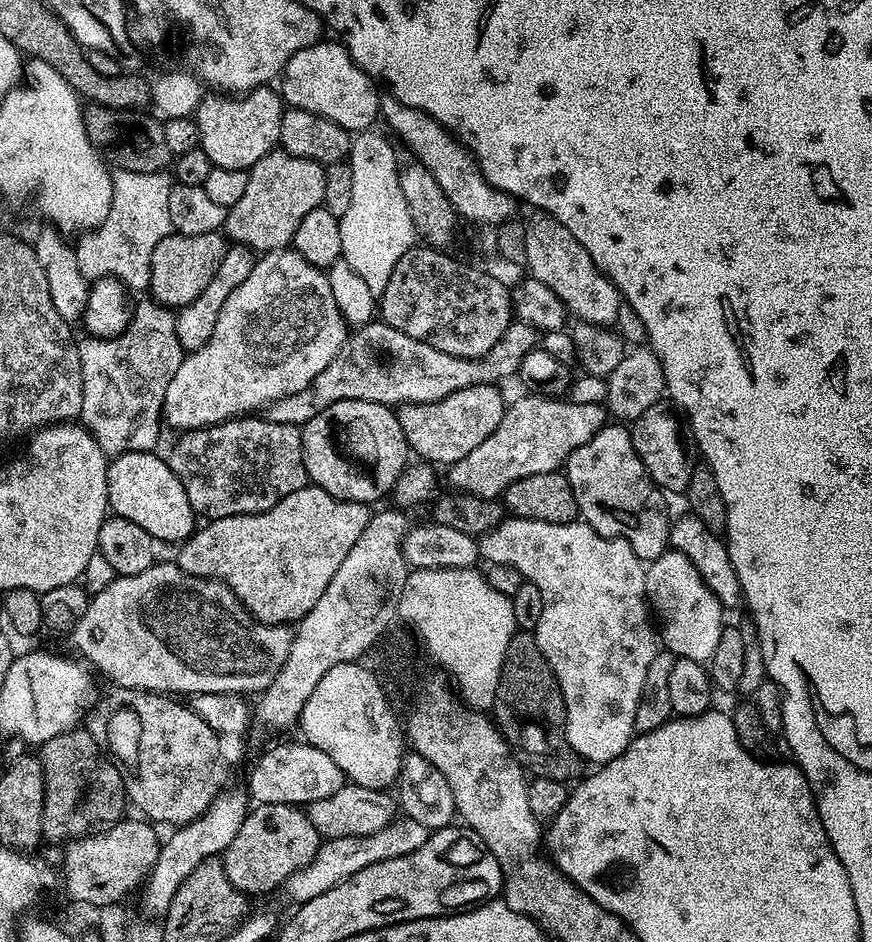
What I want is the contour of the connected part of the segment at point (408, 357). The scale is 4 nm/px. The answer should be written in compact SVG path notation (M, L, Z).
M376 318L370 324L361 324L345 340L340 353L298 394L290 394L281 400L275 400L266 409L267 419L279 424L303 426L314 418L326 406L343 400L365 400L389 406L405 404L429 404L438 402L458 390L466 390L479 384L499 385L507 376L515 377L520 371L522 358L538 346L538 333L534 326L513 322L506 334L484 356L478 358L458 358L454 354L442 354L402 330L385 324Z

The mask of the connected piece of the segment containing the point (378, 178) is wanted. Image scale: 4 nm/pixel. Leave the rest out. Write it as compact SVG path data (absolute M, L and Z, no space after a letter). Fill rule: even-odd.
M377 130L357 132L346 157L354 183L350 185L350 207L340 216L341 257L361 275L373 296L384 292L398 259L416 246L418 237L399 185L398 151Z

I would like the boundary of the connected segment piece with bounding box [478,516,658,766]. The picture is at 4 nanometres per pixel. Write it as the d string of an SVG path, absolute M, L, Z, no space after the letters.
M512 516L500 521L500 525L485 532L479 537L480 554L485 561L492 564L509 564L524 577L527 583L538 586L542 590L542 619L534 633L535 647L540 649L540 653L546 658L554 678L558 678L558 686L562 690L562 698L566 706L566 738L570 746L580 755L581 761L592 763L592 766L603 766L610 763L626 746L632 741L636 732L634 726L634 716L638 714L638 702L642 698L642 690L646 682L646 670L650 670L650 662L654 662L658 651L658 632L654 627L653 617L650 615L649 599L646 590L645 561L634 554L630 542L609 538L598 534L590 525L583 522L573 522L571 524L555 524L554 522L538 522L537 520L527 520L521 516Z

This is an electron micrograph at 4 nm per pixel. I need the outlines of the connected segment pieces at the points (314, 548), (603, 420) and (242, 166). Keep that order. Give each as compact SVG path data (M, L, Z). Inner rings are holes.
M306 486L302 490L294 490L294 494L286 494L286 498L282 498L265 512L208 520L205 528L204 525L197 527L179 545L180 553L174 556L174 562L182 570L186 570L186 574L207 580L221 580L255 620L261 620L264 624L291 625L310 614L310 610L314 610L318 603L318 598L326 594L330 578L334 578L338 566L342 566L346 554L350 554L354 542L358 542L371 517L372 512L367 504L334 498L334 494L326 494L326 490Z
M527 395L505 407L498 430L494 430L482 446L470 450L466 458L447 469L448 480L457 493L494 500L503 497L505 488L518 482L518 478L559 471L570 454L608 422L607 409L601 404L576 404L564 398Z
M272 86L255 88L243 94L208 94L194 113L200 135L199 148L210 158L214 168L247 170L280 143L280 127L286 105Z

